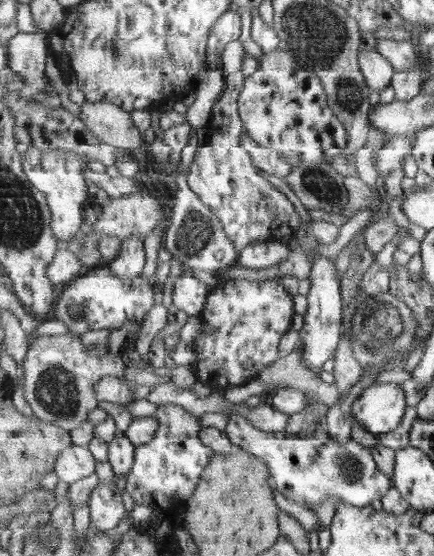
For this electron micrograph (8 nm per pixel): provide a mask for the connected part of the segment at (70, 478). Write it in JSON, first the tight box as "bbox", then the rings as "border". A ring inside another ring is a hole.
{"bbox":[55,445,96,485],"border":[[[73,445],[61,453],[57,460],[55,473],[59,480],[72,485],[94,474],[96,463],[92,451],[87,446]]]}

